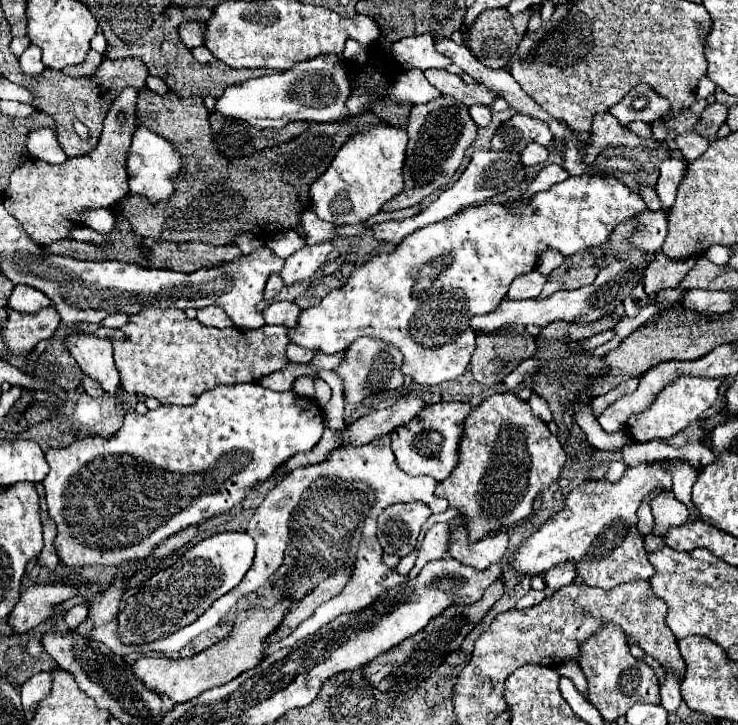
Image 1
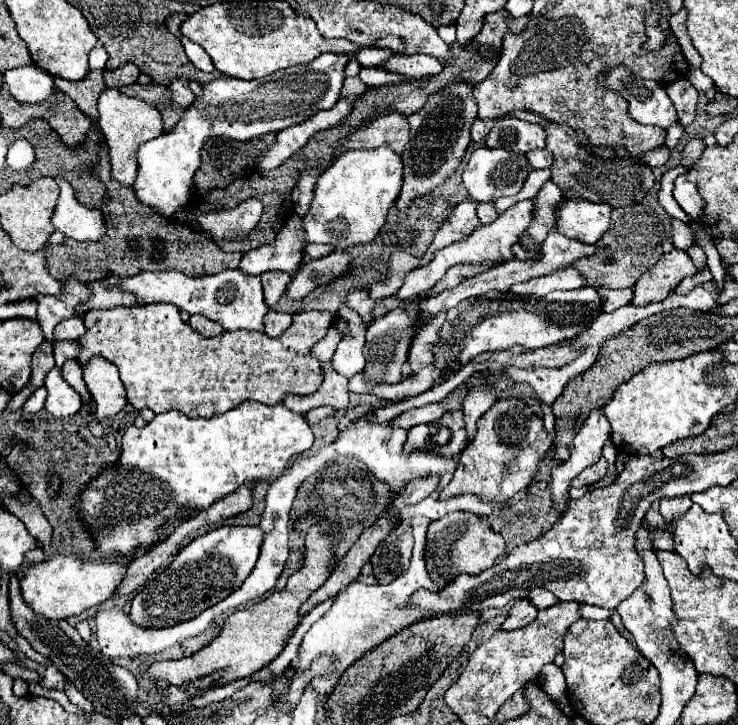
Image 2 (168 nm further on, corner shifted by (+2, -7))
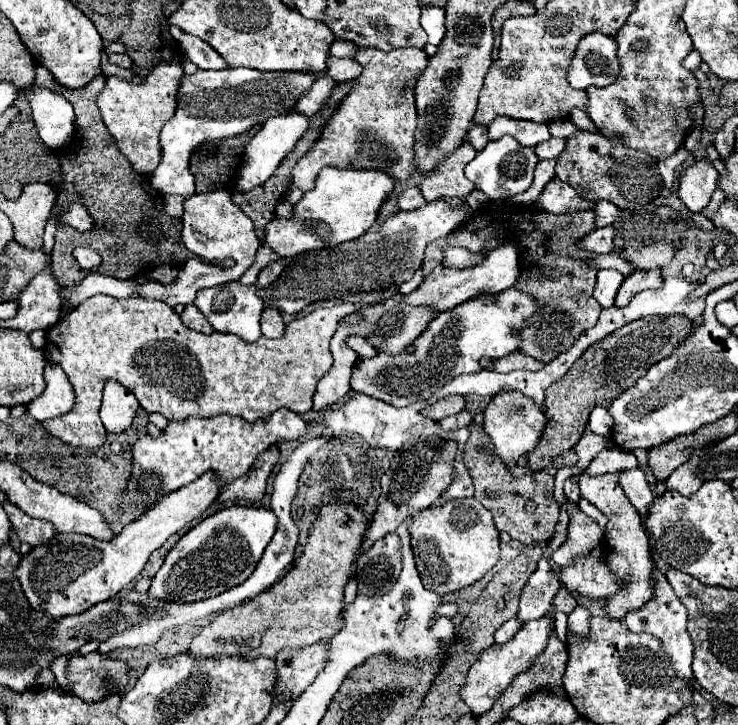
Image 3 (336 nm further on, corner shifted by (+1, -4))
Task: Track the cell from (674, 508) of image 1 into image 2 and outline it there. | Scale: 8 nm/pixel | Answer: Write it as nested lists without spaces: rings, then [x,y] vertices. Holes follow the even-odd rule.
[[[678,496],[678,498],[662,498],[660,500],[660,514],[664,516],[666,524],[670,524],[670,520],[682,516],[688,508],[692,506],[690,496]]]

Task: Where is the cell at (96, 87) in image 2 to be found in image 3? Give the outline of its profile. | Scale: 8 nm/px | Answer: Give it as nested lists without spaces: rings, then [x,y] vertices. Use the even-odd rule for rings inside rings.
[[[37,65],[35,71],[37,71],[35,85],[49,87],[61,93],[65,99],[69,99],[69,103],[75,109],[75,117],[79,125],[69,145],[57,153],[65,185],[61,191],[57,187],[59,197],[55,201],[55,207],[67,207],[69,203],[77,201],[85,207],[91,207],[91,217],[95,221],[89,233],[77,233],[73,227],[67,227],[67,225],[57,229],[55,247],[51,253],[51,269],[59,285],[63,287],[75,285],[88,274],[84,273],[75,257],[71,255],[71,251],[77,245],[95,249],[103,257],[97,271],[103,275],[117,277],[117,279],[135,279],[139,273],[147,273],[161,263],[181,267],[187,259],[191,259],[191,251],[183,245],[183,239],[181,239],[181,229],[183,229],[181,221],[165,213],[163,197],[155,193],[153,187],[149,187],[149,177],[135,173],[131,169],[129,161],[121,155],[113,137],[103,125],[103,119],[95,101],[99,93],[103,91],[105,77],[103,75],[95,77],[95,81],[87,85],[87,89],[63,89],[63,85],[59,85],[45,67]]]

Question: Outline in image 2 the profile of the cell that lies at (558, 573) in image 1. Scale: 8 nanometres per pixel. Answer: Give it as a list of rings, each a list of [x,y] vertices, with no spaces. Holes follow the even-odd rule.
[[[545,588],[531,589],[528,596],[526,596],[526,600],[530,600],[538,610],[550,608],[550,606],[554,606],[558,602],[558,600],[554,600],[554,594],[550,594],[550,591]]]

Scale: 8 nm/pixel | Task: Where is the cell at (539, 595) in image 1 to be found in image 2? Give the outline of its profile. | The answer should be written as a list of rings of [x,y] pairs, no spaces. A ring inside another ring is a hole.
[[[518,600],[518,602],[512,606],[506,622],[502,624],[502,630],[510,632],[510,630],[524,628],[526,624],[530,624],[530,622],[536,618],[536,614],[538,614],[538,610],[536,610],[532,604],[526,604],[526,600]]]

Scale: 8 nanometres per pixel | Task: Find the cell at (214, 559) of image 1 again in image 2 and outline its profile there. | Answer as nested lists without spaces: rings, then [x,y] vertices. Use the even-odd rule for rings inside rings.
[[[220,526],[184,546],[172,564],[132,600],[132,620],[142,626],[170,626],[190,620],[238,590],[250,576],[262,546],[260,526]]]

